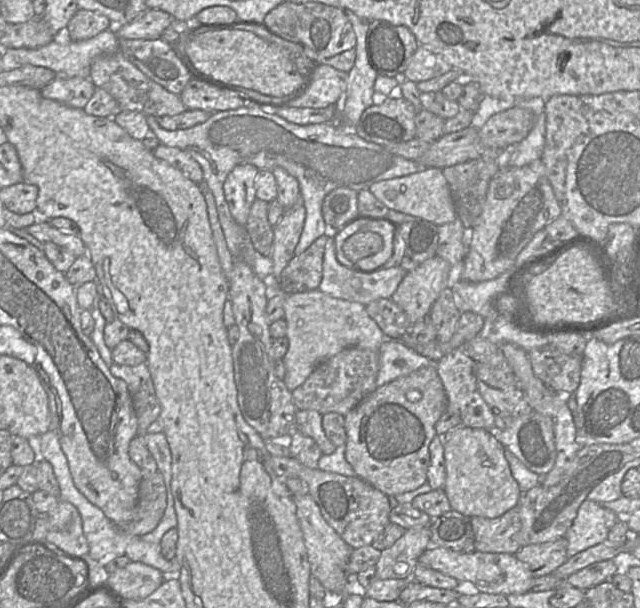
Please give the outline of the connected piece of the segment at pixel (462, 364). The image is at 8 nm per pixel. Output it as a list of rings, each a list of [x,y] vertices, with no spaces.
[[[463,348],[451,351],[435,364],[447,397],[446,412],[459,415],[462,426],[488,430],[495,427],[495,415],[479,393],[474,365],[475,361]]]

